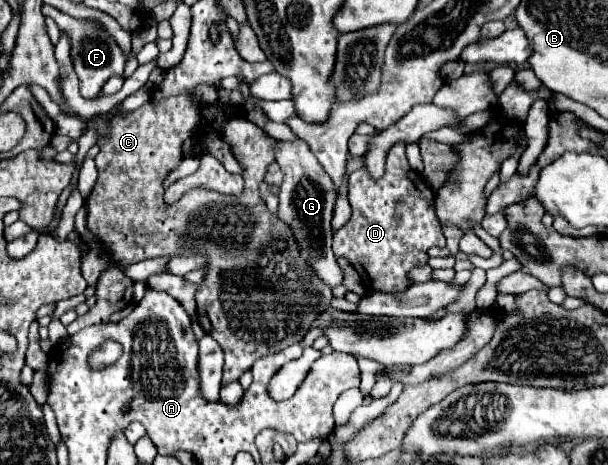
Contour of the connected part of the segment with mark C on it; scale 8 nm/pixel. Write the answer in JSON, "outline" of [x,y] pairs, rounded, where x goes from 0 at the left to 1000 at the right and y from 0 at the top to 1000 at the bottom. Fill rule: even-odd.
{"outline":[[[291,206],[291,211],[268,211],[258,228],[248,219],[238,219],[232,232],[202,241],[199,228],[189,232],[189,245],[183,249],[160,249],[146,256],[160,277],[164,327],[160,331],[160,391],[153,400],[153,413],[146,417],[140,443],[143,443],[143,490],[163,512],[166,533],[183,555],[183,568],[158,609],[156,658],[146,662],[143,675],[130,680],[123,692],[110,701],[113,718],[123,718],[137,710],[140,701],[166,701],[179,692],[179,680],[186,671],[202,667],[219,645],[219,602],[206,594],[202,576],[215,563],[229,563],[238,555],[262,555],[262,551],[321,551],[324,529],[340,529],[344,546],[344,585],[334,602],[327,628],[324,628],[324,680],[334,710],[350,723],[367,757],[370,757],[370,791],[367,791],[367,830],[370,822],[387,822],[396,813],[400,800],[406,800],[419,774],[429,766],[459,757],[485,735],[495,735],[502,714],[512,705],[518,680],[531,671],[544,649],[544,619],[535,615],[515,581],[498,568],[492,555],[492,533],[482,516],[479,495],[452,465],[446,465],[436,447],[436,439],[426,426],[426,396],[436,383],[436,353],[446,353],[452,344],[452,314],[456,301],[442,297],[426,280],[419,267],[406,258],[380,258],[380,323],[387,340],[400,353],[403,370],[403,409],[393,426],[367,422],[350,409],[317,404],[311,409],[298,434],[288,434],[285,443],[275,443],[268,434],[268,383],[294,353],[301,340],[298,310],[304,297],[317,292],[317,284],[327,271],[327,228],[324,215],[314,206]],[[383,284],[419,284],[419,310],[410,297],[410,318],[403,323],[400,292],[387,292]]]}

